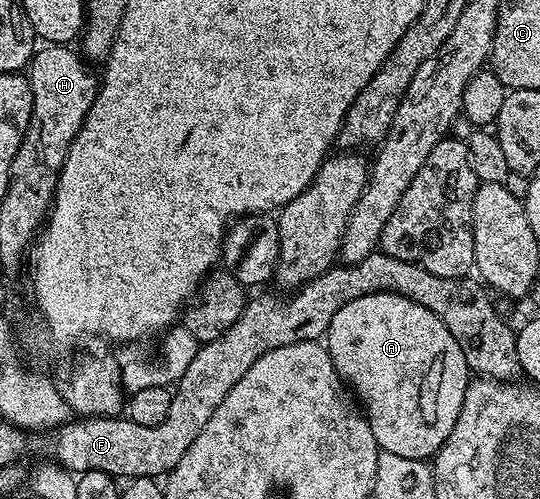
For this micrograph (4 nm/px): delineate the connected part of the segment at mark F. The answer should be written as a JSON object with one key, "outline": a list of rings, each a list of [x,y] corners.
{"outline":[[[380,249],[372,251],[358,263],[330,267],[296,288],[290,299],[281,295],[257,295],[254,299],[252,296],[231,329],[215,337],[215,341],[200,344],[191,365],[172,388],[171,409],[167,409],[167,417],[163,417],[159,425],[135,425],[124,417],[85,417],[77,421],[81,423],[68,421],[43,434],[41,451],[70,473],[102,471],[125,481],[168,476],[179,457],[191,449],[191,441],[203,433],[203,425],[211,421],[211,413],[219,409],[219,401],[231,393],[239,377],[243,377],[263,353],[283,345],[320,340],[328,332],[331,317],[335,317],[343,305],[384,291],[407,297],[407,301],[415,301],[423,305],[423,309],[435,313],[435,317],[447,325],[451,337],[459,341],[459,349],[463,349],[470,372],[481,377],[512,380],[522,374],[515,354],[517,336],[514,328],[509,328],[497,316],[484,290],[486,288],[476,278],[439,277],[427,273],[419,263],[399,261]]]}

